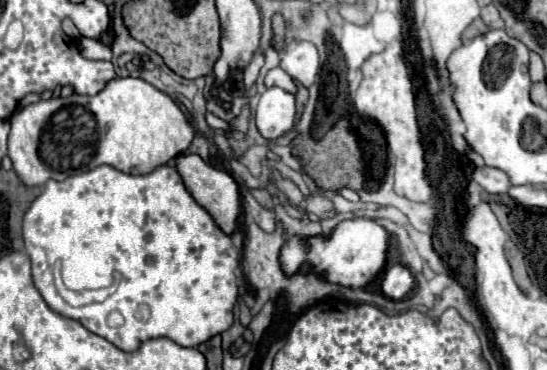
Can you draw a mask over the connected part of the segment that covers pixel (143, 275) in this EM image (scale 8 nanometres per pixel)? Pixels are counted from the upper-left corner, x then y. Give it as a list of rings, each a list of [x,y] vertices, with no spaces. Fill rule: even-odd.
[[[101,165],[93,171],[71,175],[65,181],[47,181],[43,193],[23,217],[23,241],[31,259],[33,283],[45,303],[59,315],[79,321],[87,331],[97,333],[123,351],[135,351],[143,341],[153,337],[167,337],[183,347],[197,347],[233,323],[233,305],[239,295],[235,274],[239,268],[239,251],[231,243],[231,237],[215,225],[213,217],[183,189],[183,179],[171,165],[155,167],[147,175],[127,175],[109,165]],[[71,237],[89,239],[89,243],[121,243],[117,247],[119,271],[113,271],[113,281],[109,283],[115,283],[115,291],[101,303],[71,307],[57,293],[55,269],[57,265],[59,273],[63,269],[61,261],[57,261],[57,247],[63,247],[61,243]]]

